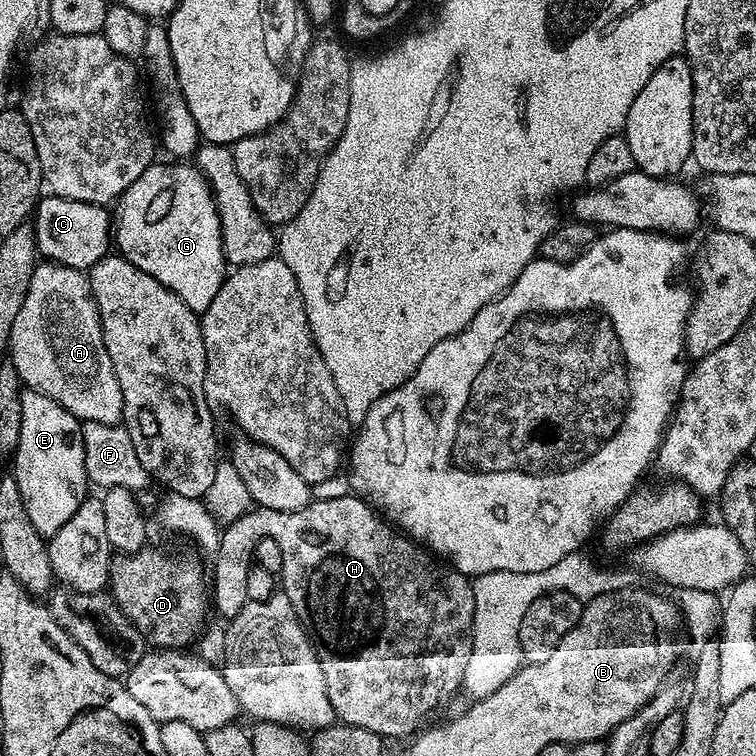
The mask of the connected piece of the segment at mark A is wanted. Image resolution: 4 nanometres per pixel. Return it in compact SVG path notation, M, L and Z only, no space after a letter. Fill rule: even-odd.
M55 262L37 263L30 278L28 293L22 302L22 310L18 310L18 318L14 318L14 326L10 330L7 355L14 370L18 370L20 383L25 389L52 396L81 422L93 420L103 424L121 423L124 414L122 390L112 369L110 354L106 354L104 331L100 325L100 315L92 297L90 282L81 269L68 268Z

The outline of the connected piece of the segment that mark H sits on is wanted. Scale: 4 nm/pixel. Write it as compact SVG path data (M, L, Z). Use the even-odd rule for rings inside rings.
M355 494L347 495L332 496L329 500L316 498L302 510L272 510L256 506L242 513L233 524L227 525L221 531L220 545L214 553L216 565L213 566L212 572L210 568L210 592L213 596L220 592L220 588L224 588L224 584L244 584L248 577L248 569L254 560L256 543L267 536L274 538L274 542L278 542L278 546L282 549L282 570L279 573L282 577L282 592L288 596L298 616L306 618L311 631L316 636L318 634L324 639L325 648L324 650L322 648L320 664L325 672L324 682L335 712L335 719L346 724L362 726L366 730L378 734L381 738L408 735L408 737L411 737L421 727L419 724L443 700L448 700L455 692L459 693L461 691L464 675L466 674L466 662L470 662L470 654L472 653L473 581L465 576L463 572L459 572L457 568L449 567L447 563L441 562L433 553L417 544L415 540L397 531L367 500Z

